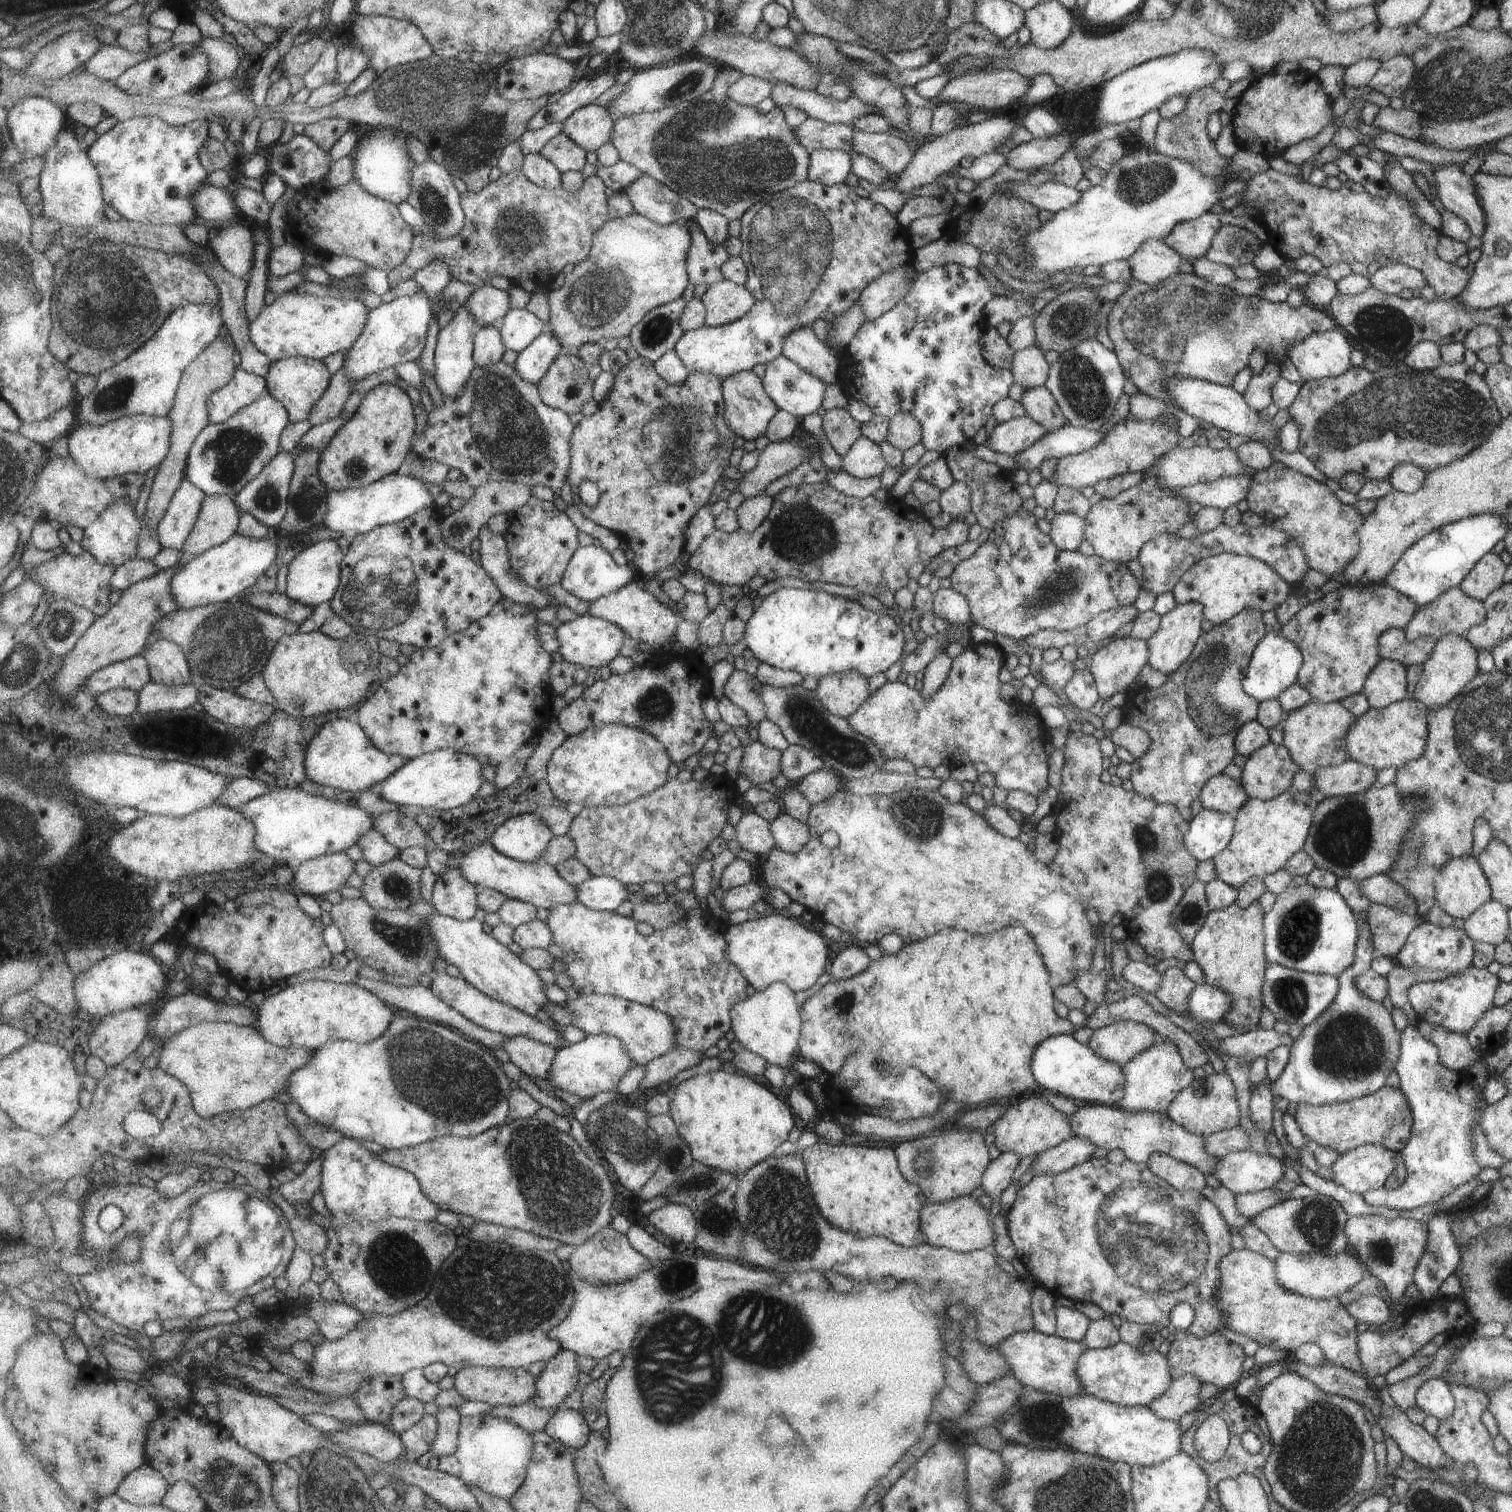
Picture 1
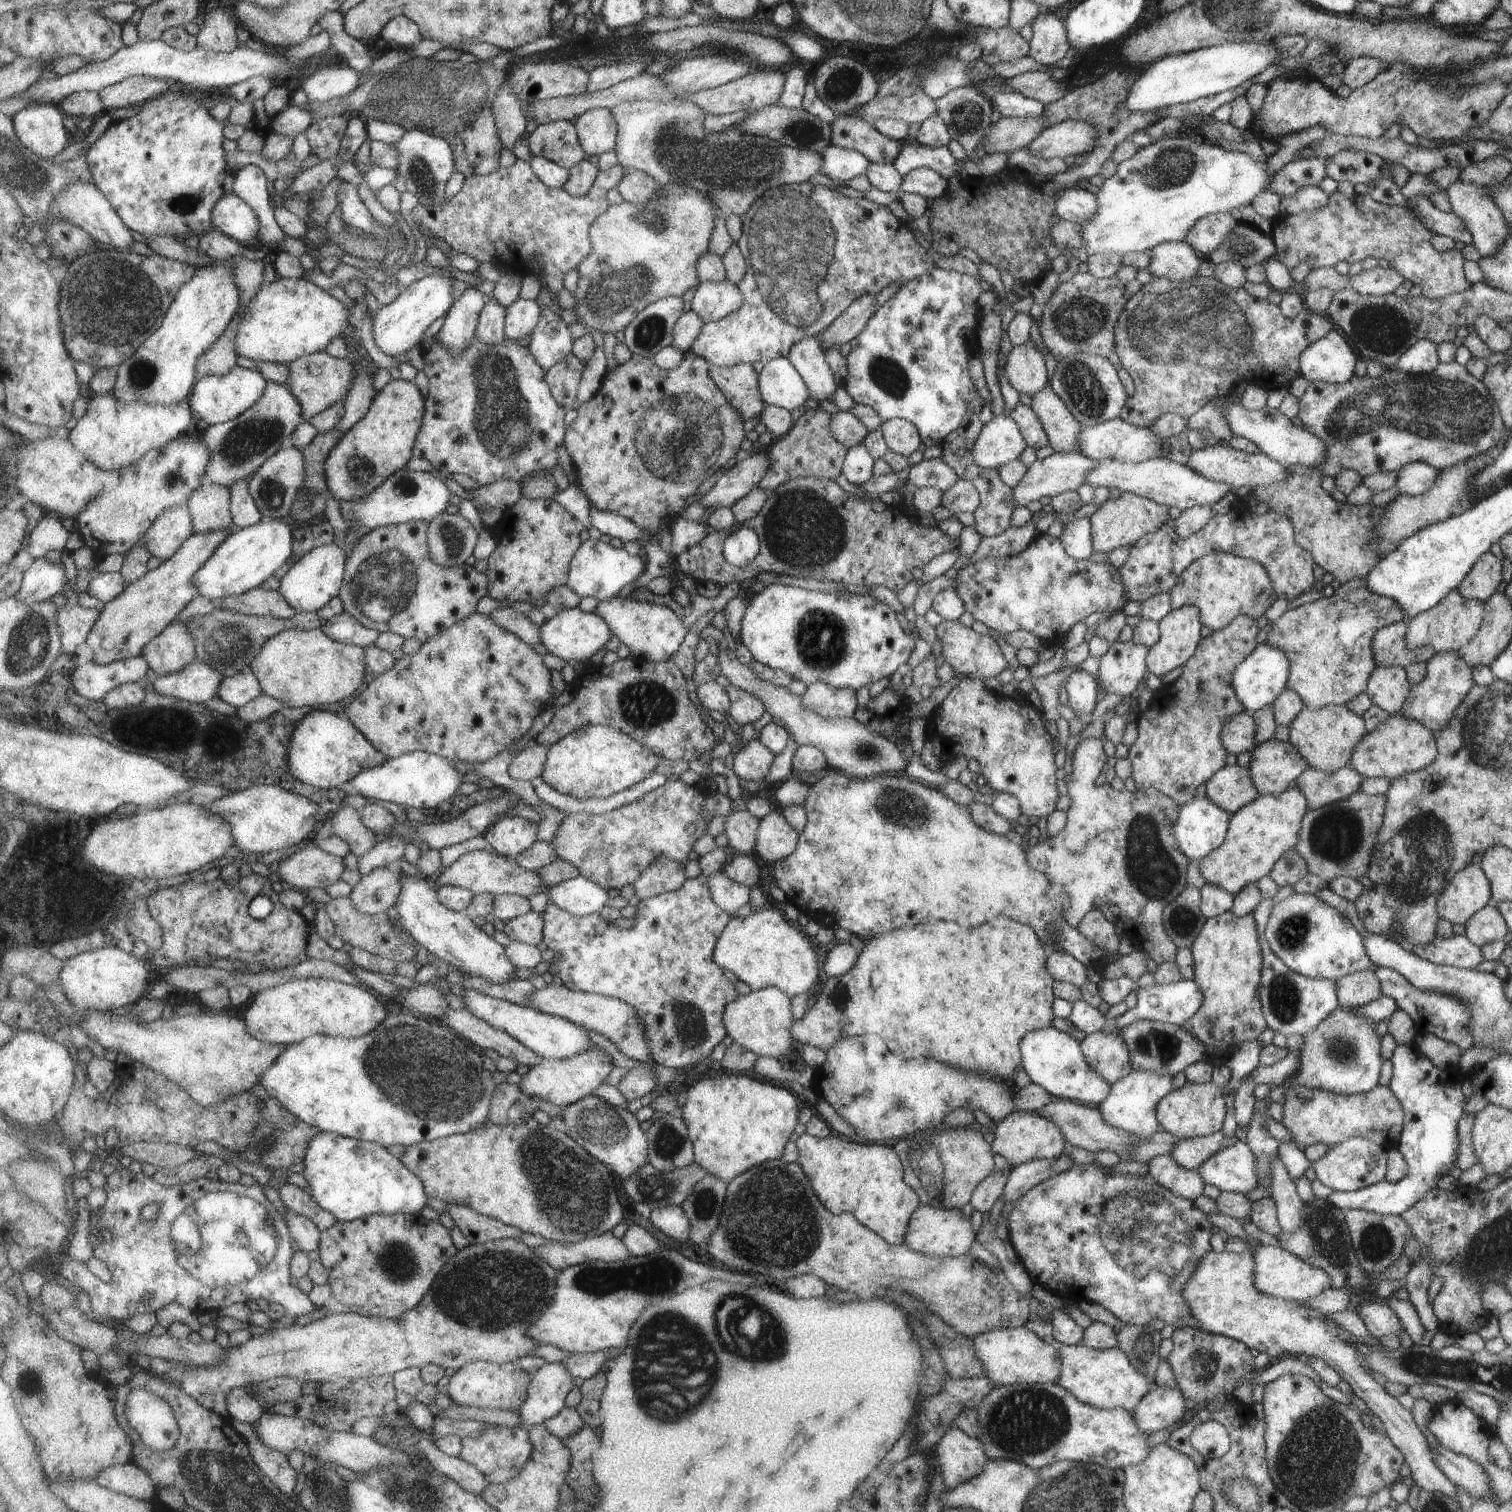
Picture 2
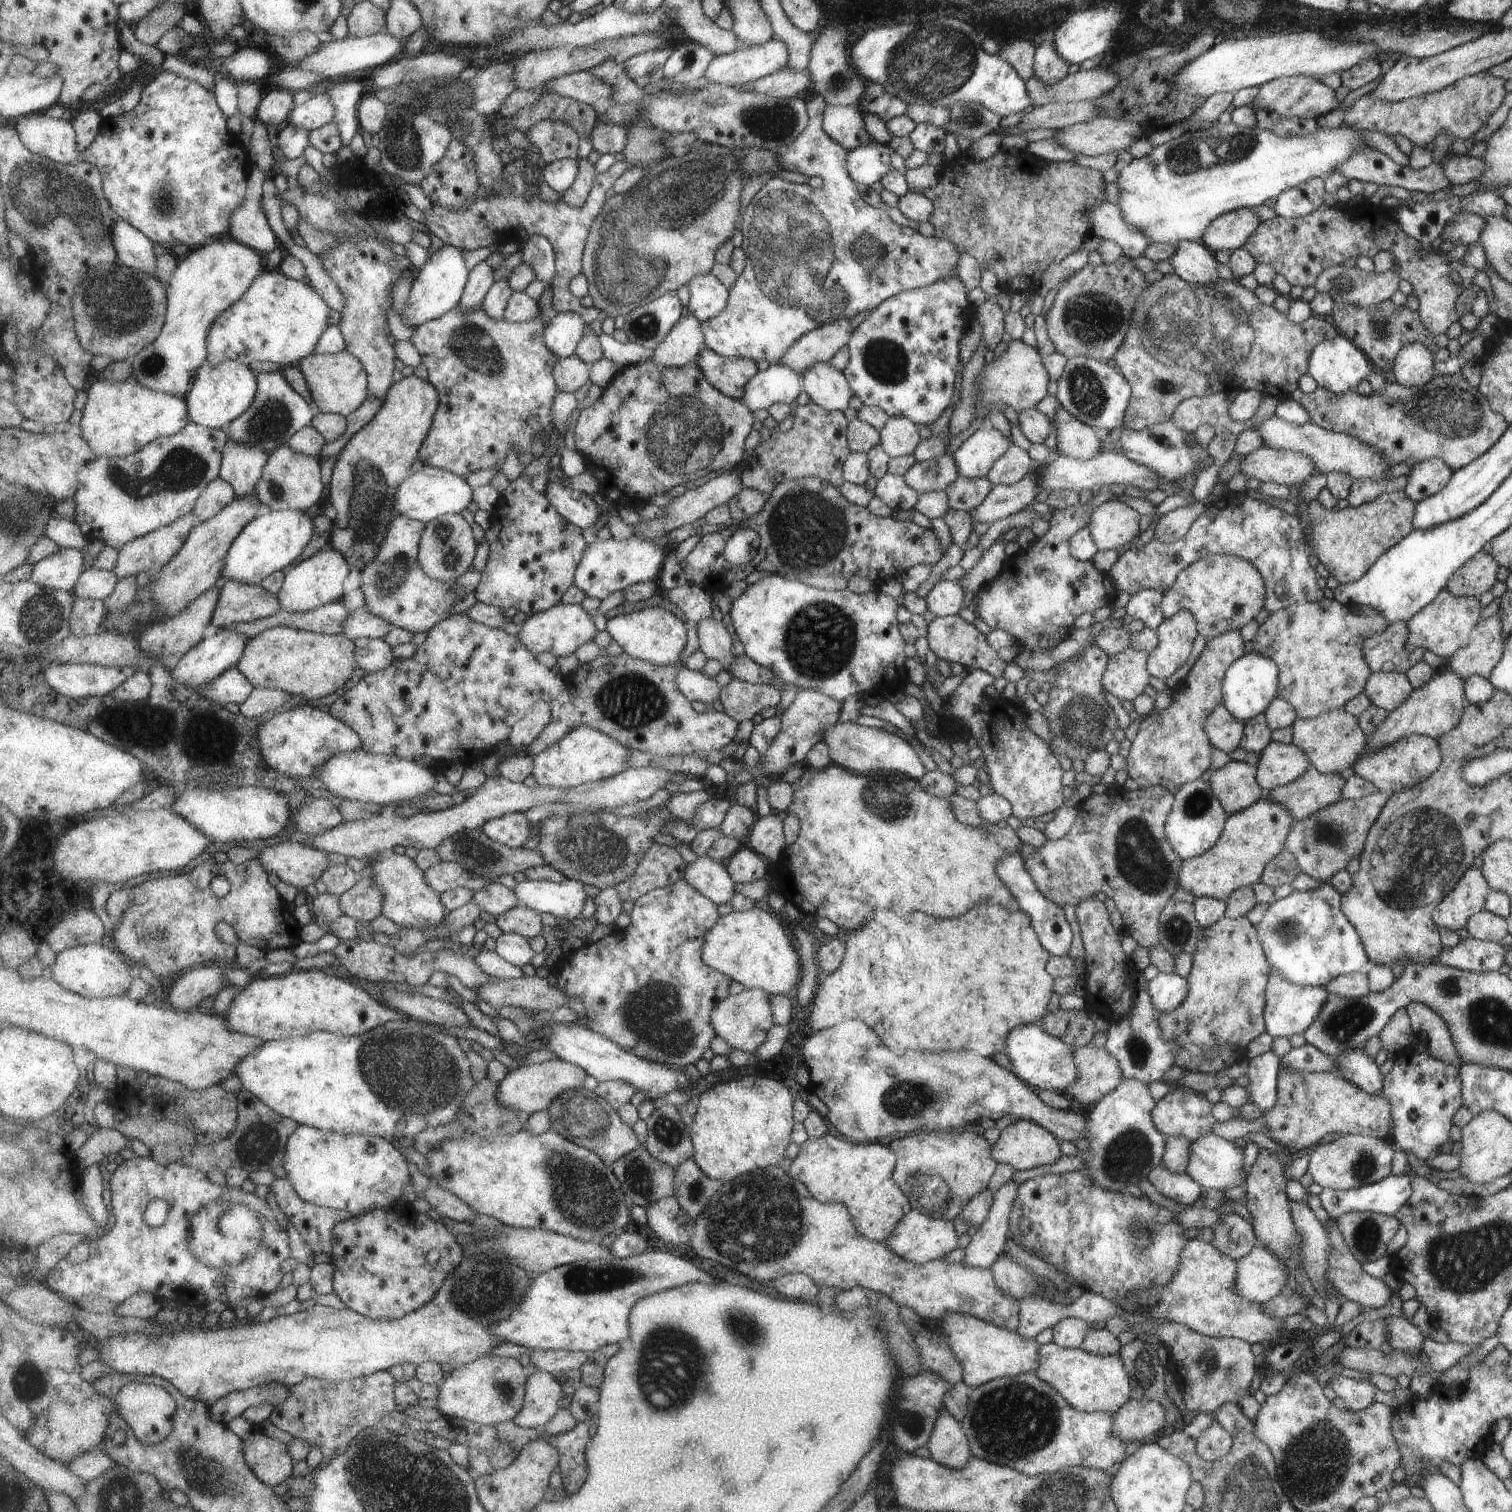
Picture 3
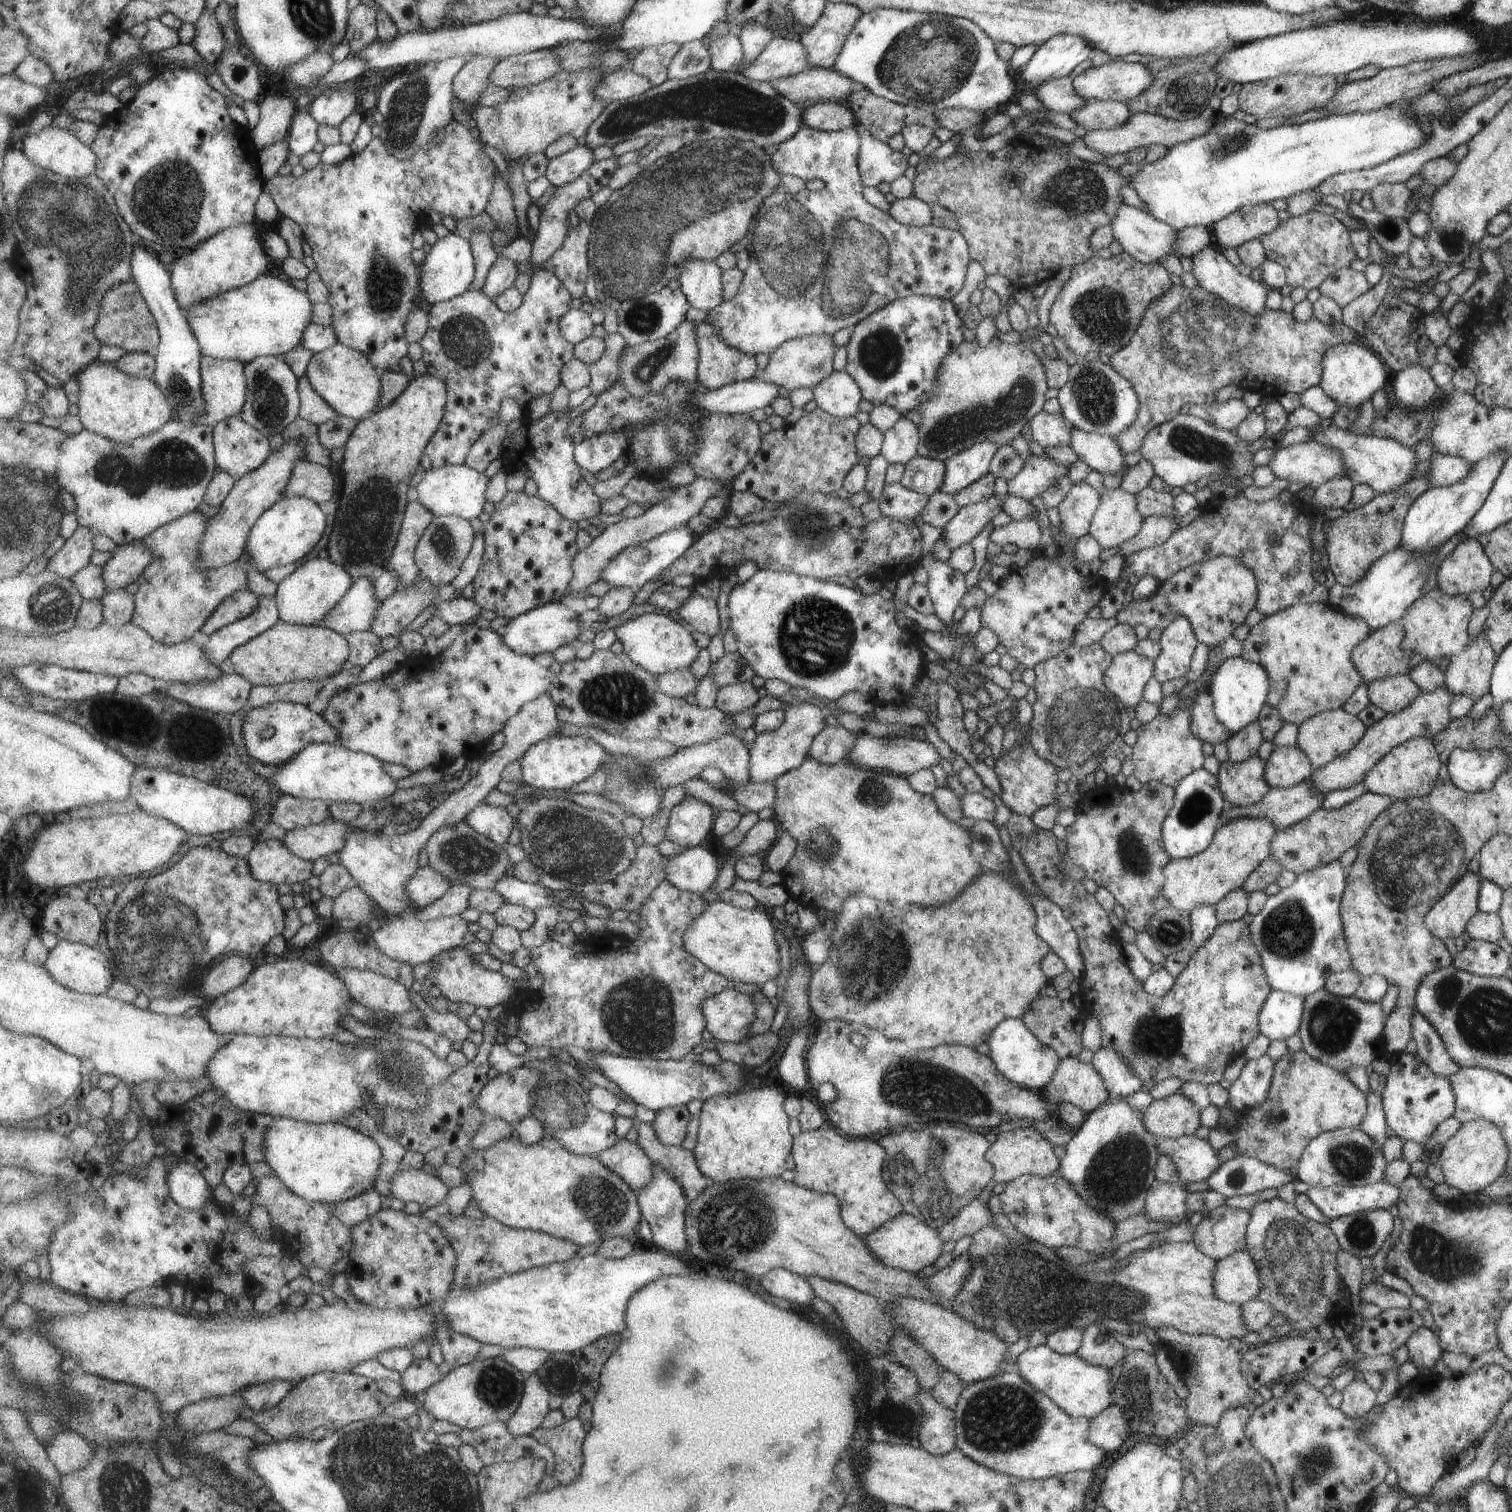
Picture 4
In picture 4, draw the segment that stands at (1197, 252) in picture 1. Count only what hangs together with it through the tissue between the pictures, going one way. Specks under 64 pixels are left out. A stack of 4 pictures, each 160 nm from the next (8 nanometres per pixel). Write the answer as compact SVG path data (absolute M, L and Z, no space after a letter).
M1261 203L1239 207L1209 228L1219 249L1235 248L1245 241L1270 233L1278 222L1277 211L1268 203Z

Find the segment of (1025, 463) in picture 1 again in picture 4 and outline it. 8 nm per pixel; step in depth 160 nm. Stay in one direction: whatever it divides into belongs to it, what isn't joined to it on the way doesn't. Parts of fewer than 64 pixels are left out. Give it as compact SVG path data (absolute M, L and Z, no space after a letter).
M1180 411L1168 421L1148 430L1138 450L1141 454L1140 458L1147 460L1153 467L1155 475L1163 480L1167 488L1171 488L1173 486L1182 487L1184 484L1189 484L1189 482L1199 485L1202 483L1203 478L1211 475L1231 475L1240 480L1244 474L1251 474L1257 463L1259 463L1251 459L1253 454L1247 452L1248 446L1249 443L1240 439L1234 432L1219 429L1211 424L1208 425L1203 419L1183 414Z

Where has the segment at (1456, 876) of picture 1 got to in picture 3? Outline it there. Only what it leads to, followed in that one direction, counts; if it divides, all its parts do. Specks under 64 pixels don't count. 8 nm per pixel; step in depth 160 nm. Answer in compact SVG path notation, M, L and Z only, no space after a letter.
M1471 867L1446 897L1431 910L1431 920L1437 928L1456 931L1464 928L1473 914L1485 908L1490 887L1479 868Z

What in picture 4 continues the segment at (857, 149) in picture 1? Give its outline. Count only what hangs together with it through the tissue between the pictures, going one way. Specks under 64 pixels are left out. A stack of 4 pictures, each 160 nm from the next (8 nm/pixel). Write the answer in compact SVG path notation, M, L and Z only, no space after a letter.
M815 102L802 113L802 125L818 131L838 131L855 124L846 102Z

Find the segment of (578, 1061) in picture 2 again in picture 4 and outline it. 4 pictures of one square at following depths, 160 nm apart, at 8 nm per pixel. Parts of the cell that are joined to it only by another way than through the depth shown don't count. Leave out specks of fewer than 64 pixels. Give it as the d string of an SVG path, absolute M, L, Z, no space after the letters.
M527 1066L517 1067L501 1073L489 1081L489 1084L481 1091L478 1098L478 1107L487 1115L495 1119L505 1119L511 1124L520 1124L525 1117L531 1116L532 1100L542 1079L542 1072Z

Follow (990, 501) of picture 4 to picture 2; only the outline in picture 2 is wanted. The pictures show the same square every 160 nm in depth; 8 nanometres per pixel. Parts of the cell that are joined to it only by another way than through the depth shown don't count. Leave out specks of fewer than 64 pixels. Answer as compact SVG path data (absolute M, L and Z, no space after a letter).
M1055 451L1053 454L1037 460L1026 468L1025 474L1019 482L1011 489L1008 495L1011 504L1025 507L1029 501L1038 501L1041 496L1052 496L1063 491L1075 491L1076 488L1086 480L1086 474L1096 465L1097 460L1087 458L1085 455L1075 451Z

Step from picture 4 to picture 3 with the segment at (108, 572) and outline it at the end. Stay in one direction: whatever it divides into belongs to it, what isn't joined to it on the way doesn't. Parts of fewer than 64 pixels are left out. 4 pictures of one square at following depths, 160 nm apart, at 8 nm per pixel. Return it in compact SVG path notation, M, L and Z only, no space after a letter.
M187 514L187 516L179 518L177 522L141 536L121 548L121 551L118 552L117 564L112 570L117 574L118 580L123 580L127 576L137 576L140 572L147 574L158 572L163 566L169 564L190 537L190 531L197 525L196 518L195 514Z

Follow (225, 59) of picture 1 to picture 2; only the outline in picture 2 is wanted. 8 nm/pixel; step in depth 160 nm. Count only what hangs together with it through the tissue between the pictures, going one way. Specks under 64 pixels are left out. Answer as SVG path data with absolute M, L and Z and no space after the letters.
M219 5L205 15L204 24L196 35L197 46L206 51L230 53L237 49L237 26L241 25L233 10L233 16L227 14Z

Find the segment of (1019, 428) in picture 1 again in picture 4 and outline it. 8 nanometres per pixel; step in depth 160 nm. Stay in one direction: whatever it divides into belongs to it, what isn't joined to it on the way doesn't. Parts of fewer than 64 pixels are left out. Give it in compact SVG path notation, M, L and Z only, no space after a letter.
M981 441L944 460L945 474L939 491L954 495L988 472L988 464L998 446Z

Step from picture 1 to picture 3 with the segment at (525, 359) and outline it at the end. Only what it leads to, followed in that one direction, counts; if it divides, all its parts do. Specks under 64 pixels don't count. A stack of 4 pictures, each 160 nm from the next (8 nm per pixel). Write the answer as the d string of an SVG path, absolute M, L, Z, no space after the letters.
M577 312L558 313L547 326L547 345L559 359L576 355L579 344L587 336L587 320Z

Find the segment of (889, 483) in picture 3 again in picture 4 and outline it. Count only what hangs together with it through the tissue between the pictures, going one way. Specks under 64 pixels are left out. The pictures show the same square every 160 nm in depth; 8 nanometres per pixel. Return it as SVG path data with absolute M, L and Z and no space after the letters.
M891 483L883 485L877 501L883 517L913 519L916 514L920 514L928 501L928 495L909 490L901 483Z

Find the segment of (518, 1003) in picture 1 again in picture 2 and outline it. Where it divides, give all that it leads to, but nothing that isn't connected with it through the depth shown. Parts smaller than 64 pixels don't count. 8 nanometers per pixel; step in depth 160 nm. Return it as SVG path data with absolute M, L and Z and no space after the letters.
M402 874L403 890L396 903L399 922L404 930L439 959L446 961L451 968L467 973L496 985L519 980L516 970L519 967L506 955L506 948L494 937L477 928L467 912L460 913L447 908L438 897L437 886L427 877L423 880Z

